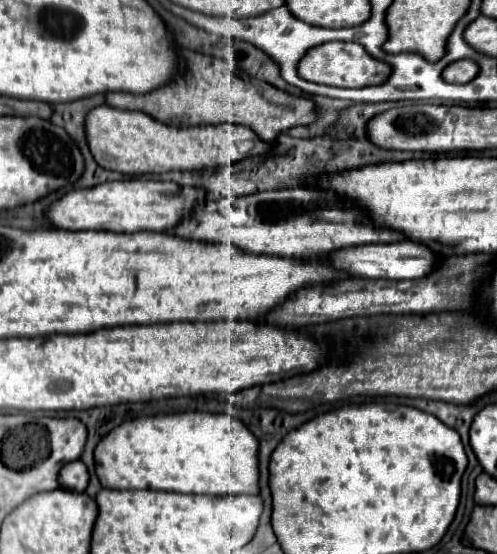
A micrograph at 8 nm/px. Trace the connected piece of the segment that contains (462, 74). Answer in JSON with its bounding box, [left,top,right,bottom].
[444,59,480,83]

